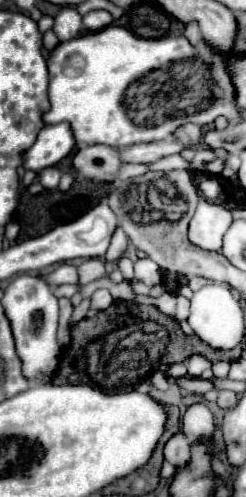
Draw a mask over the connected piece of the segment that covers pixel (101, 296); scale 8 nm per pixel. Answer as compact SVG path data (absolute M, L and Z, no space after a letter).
M105 288L95 290L95 294L91 296L91 308L95 308L95 310L105 310L111 306L111 302L113 302L113 298Z

